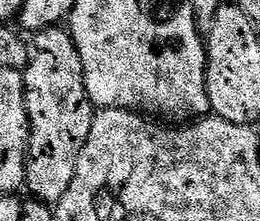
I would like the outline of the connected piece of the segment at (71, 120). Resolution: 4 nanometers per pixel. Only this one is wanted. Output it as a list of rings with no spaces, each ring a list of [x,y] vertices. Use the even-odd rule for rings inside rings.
[[[63,25],[47,27],[43,31],[34,32],[33,39],[35,39],[35,52],[30,52],[27,68],[22,71],[25,109],[31,126],[31,136],[27,142],[25,187],[26,190],[31,190],[30,194],[34,198],[54,205],[61,201],[61,197],[65,197],[77,173],[77,157],[81,157],[81,149],[85,149],[89,129],[95,120],[96,108],[87,92],[81,53],[77,53],[75,38],[72,37],[70,30]]]

